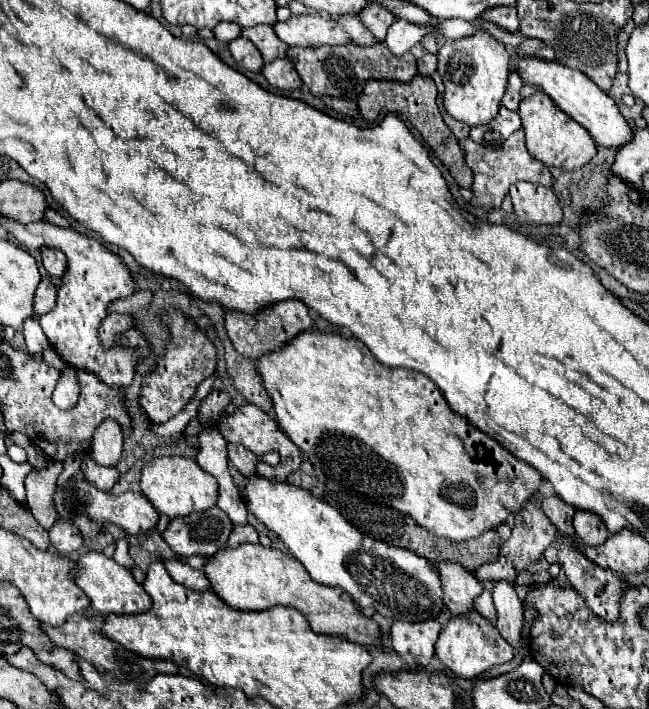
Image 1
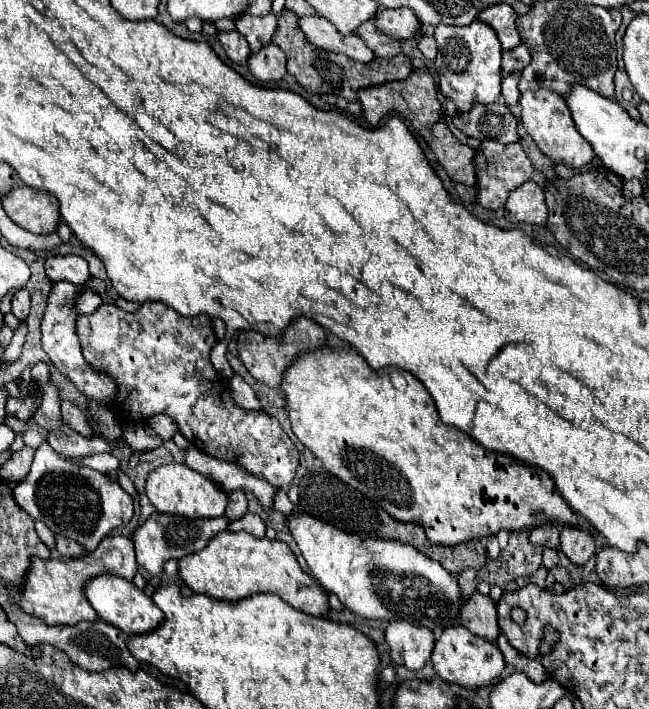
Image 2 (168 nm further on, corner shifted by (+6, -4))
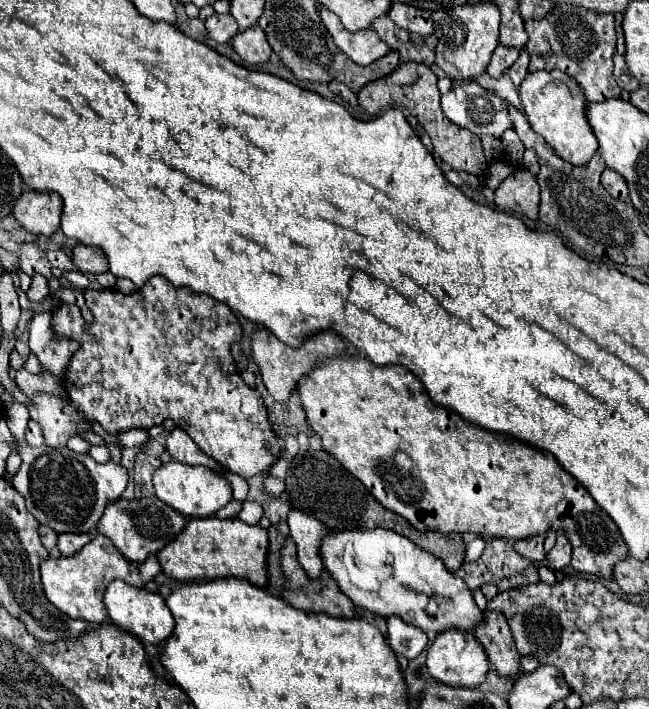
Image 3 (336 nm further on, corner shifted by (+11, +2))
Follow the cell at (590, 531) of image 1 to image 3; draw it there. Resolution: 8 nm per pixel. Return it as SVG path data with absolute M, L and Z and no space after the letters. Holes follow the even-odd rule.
M559 531L559 533L557 533L557 543L555 543L555 547L545 555L545 563L547 563L551 569L559 571L559 569L565 569L565 567L569 565L569 561L571 561L571 545L569 545L567 537Z

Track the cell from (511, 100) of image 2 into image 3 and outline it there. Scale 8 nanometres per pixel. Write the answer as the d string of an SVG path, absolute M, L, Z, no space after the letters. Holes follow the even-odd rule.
M521 49L519 59L517 59L517 61L513 63L513 67L509 69L509 77L513 79L515 87L519 87L519 85L521 85L521 81L525 79L525 75L529 73L529 71L527 71L527 67L529 67L529 53L527 53L525 49Z

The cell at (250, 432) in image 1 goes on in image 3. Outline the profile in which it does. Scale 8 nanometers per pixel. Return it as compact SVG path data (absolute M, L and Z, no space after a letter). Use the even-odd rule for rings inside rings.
M155 275L151 277L141 289L125 295L117 289L87 289L85 291L85 301L87 301L87 307L89 311L93 313L93 323L89 329L85 329L85 321L83 321L83 315L81 315L81 309L77 305L69 305L69 303L61 303L57 311L53 311L53 333L59 335L59 337L65 337L65 339L71 339L71 341L79 341L81 343L81 349L73 353L73 357L69 359L67 363L67 369L63 373L63 387L65 387L65 399L61 397L55 397L55 395L45 395L45 393L37 393L31 397L31 405L27 407L29 409L29 415L33 421L37 421L43 429L43 439L45 439L45 445L49 447L63 447L67 445L67 441L73 437L73 435L79 435L81 431L89 431L91 429L91 421L97 421L101 423L101 427L115 435L115 433L121 433L121 431L129 431L129 429L151 429L153 425L161 425L165 419L173 419L211 459L215 459L223 469L231 471L231 473L237 473L245 479L251 479L253 475L261 473L263 469L271 467L273 461L279 457L279 451L283 447L283 441L277 439L277 435L273 433L271 425L269 425L269 419L267 419L267 409L263 405L263 401L259 397L255 397L255 389L247 387L237 371L237 365L235 365L235 359L231 355L231 343L235 341L241 341L243 333L241 333L241 325L239 325L239 319L235 317L235 313L225 305L225 303L217 303L215 299L211 299L209 295L197 295L189 289L177 289L173 287L165 277L161 275Z

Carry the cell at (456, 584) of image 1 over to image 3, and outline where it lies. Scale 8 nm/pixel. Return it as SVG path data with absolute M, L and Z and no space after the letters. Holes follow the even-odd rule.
M485 611L485 623L477 627L475 639L483 645L497 675L515 683L515 679L523 673L521 655L517 653L515 645L511 651L511 629L505 615L499 615L497 611Z

